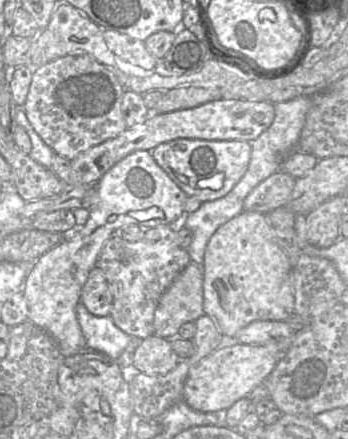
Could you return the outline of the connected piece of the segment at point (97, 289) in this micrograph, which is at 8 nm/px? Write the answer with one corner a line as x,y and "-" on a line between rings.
95,266
82,287
80,300
88,311
98,317
109,316
113,308
113,295
103,271

